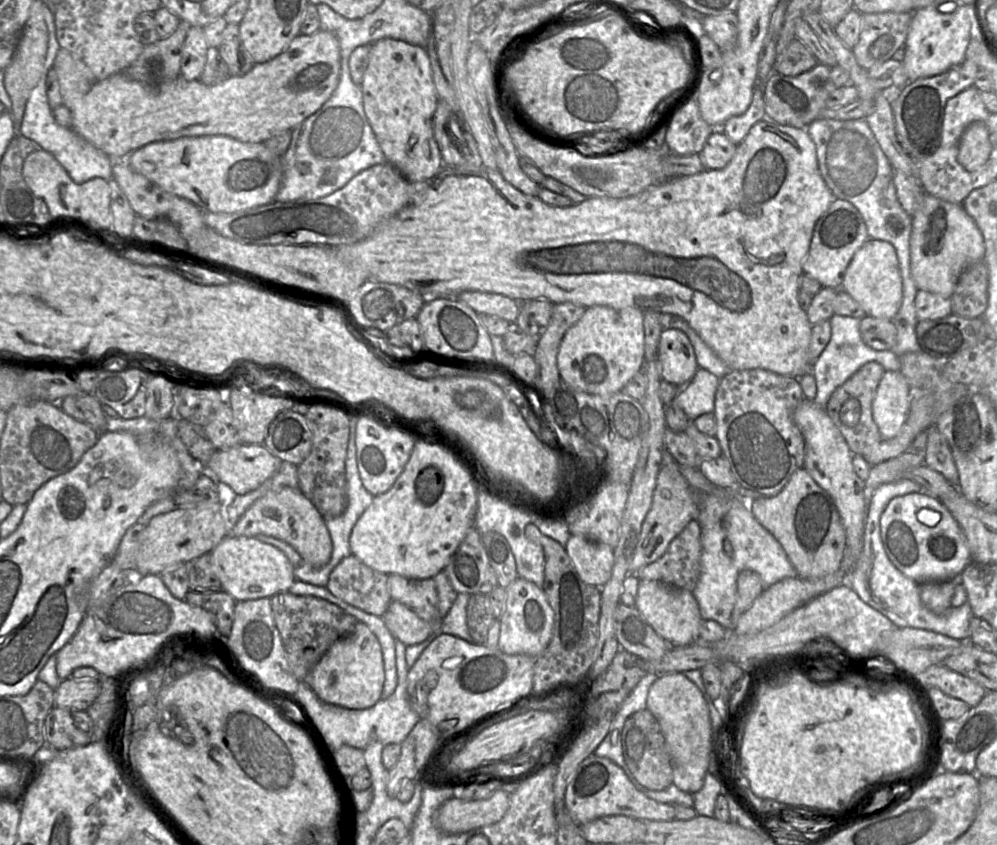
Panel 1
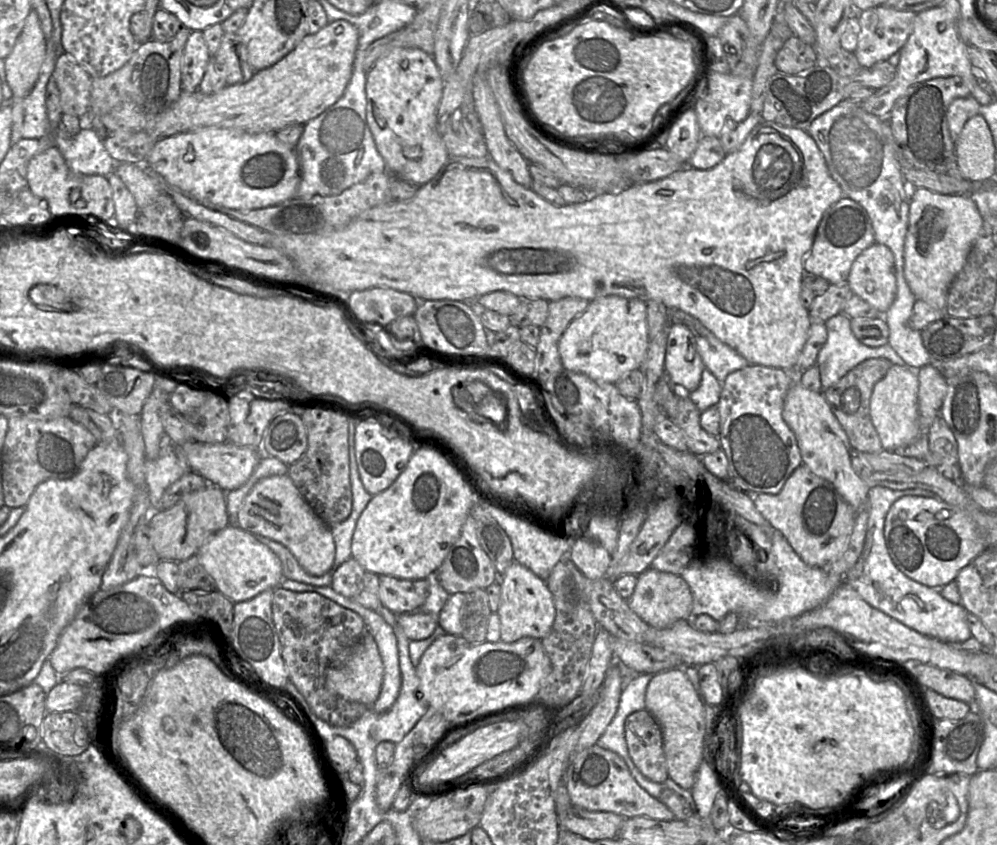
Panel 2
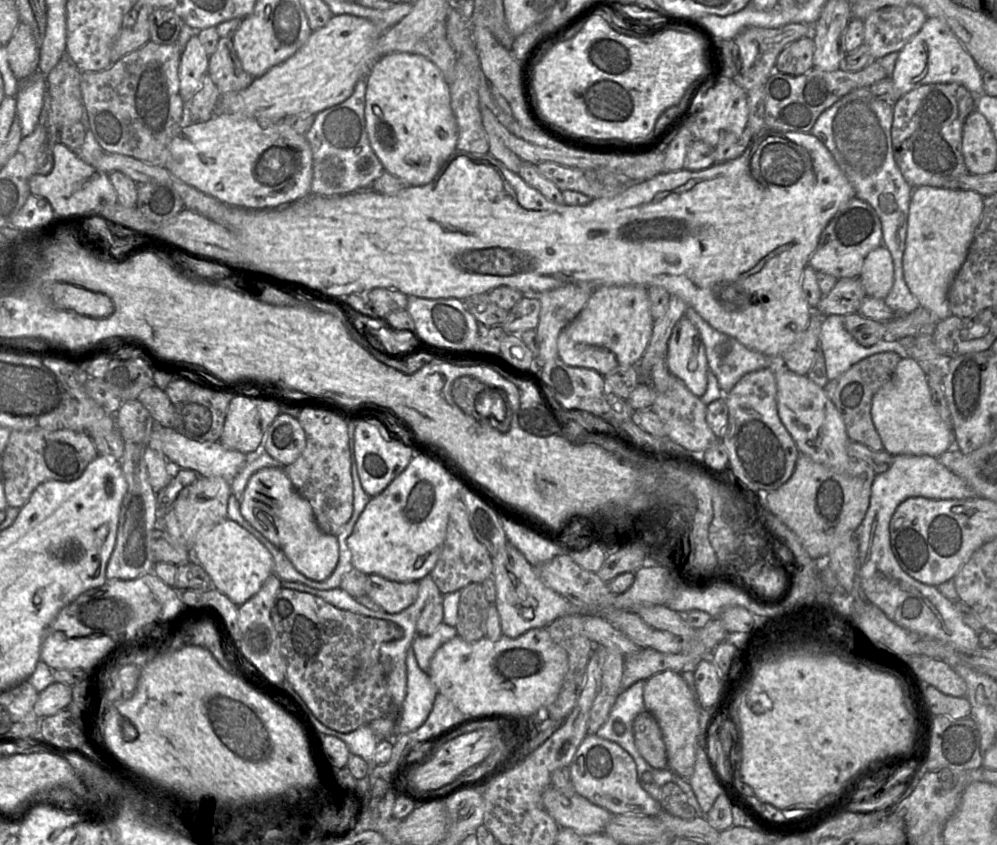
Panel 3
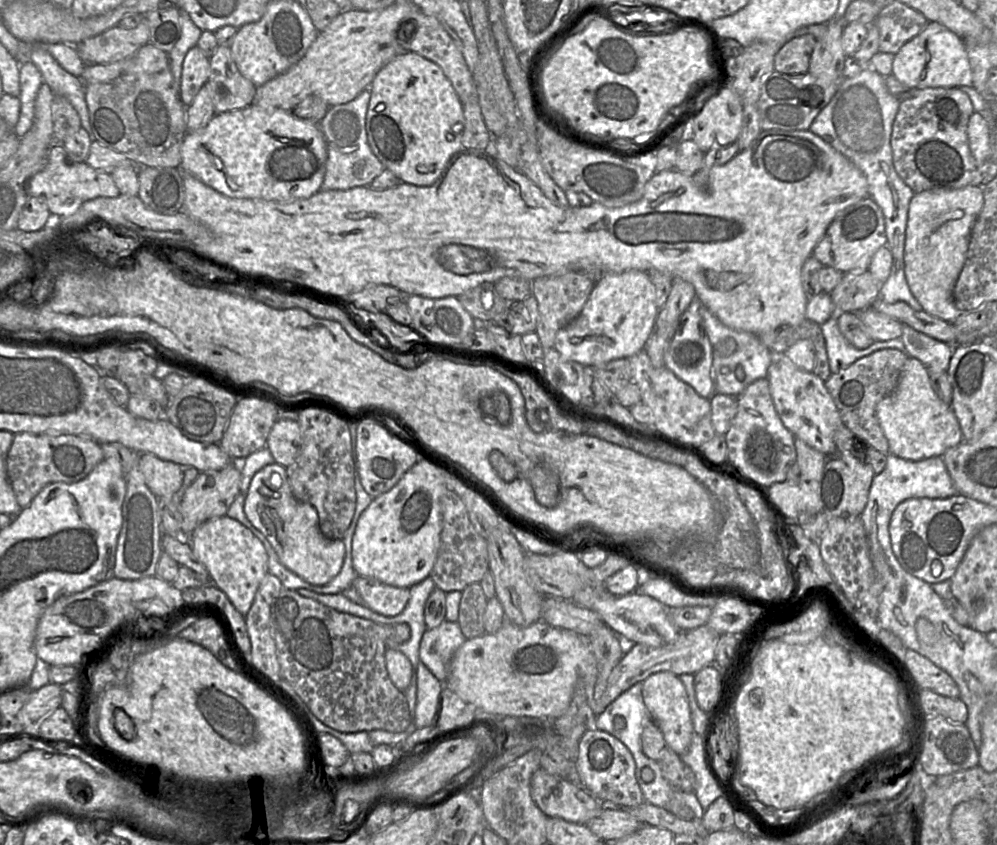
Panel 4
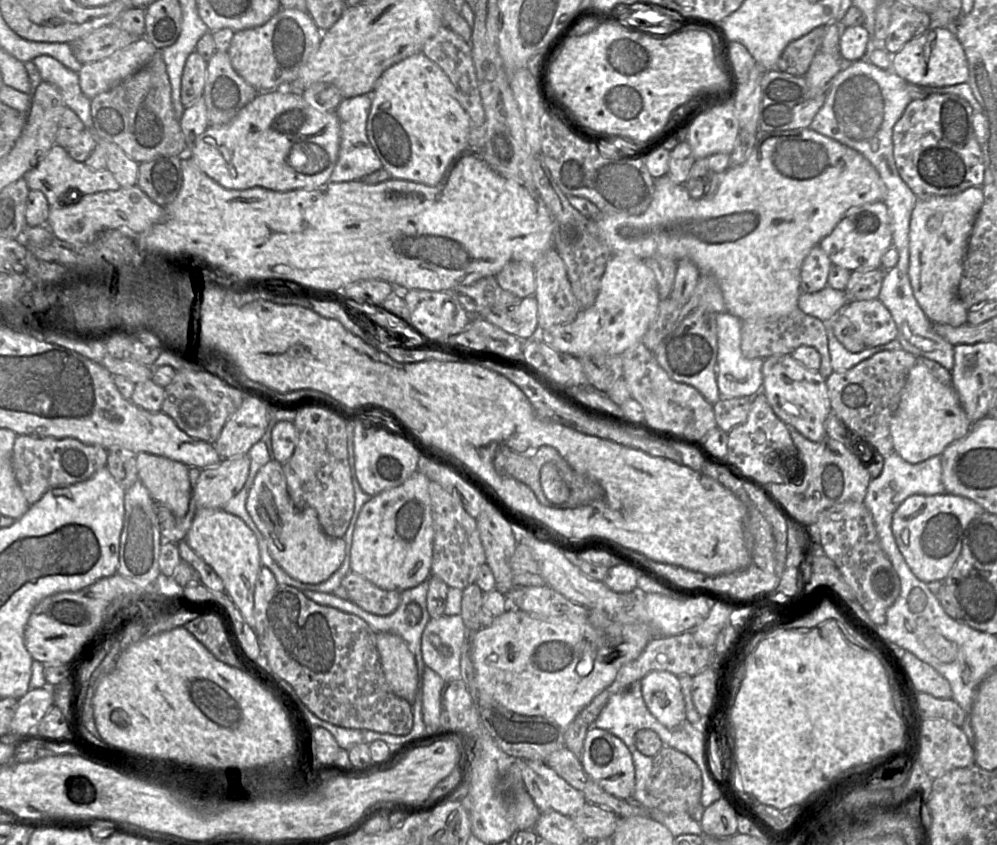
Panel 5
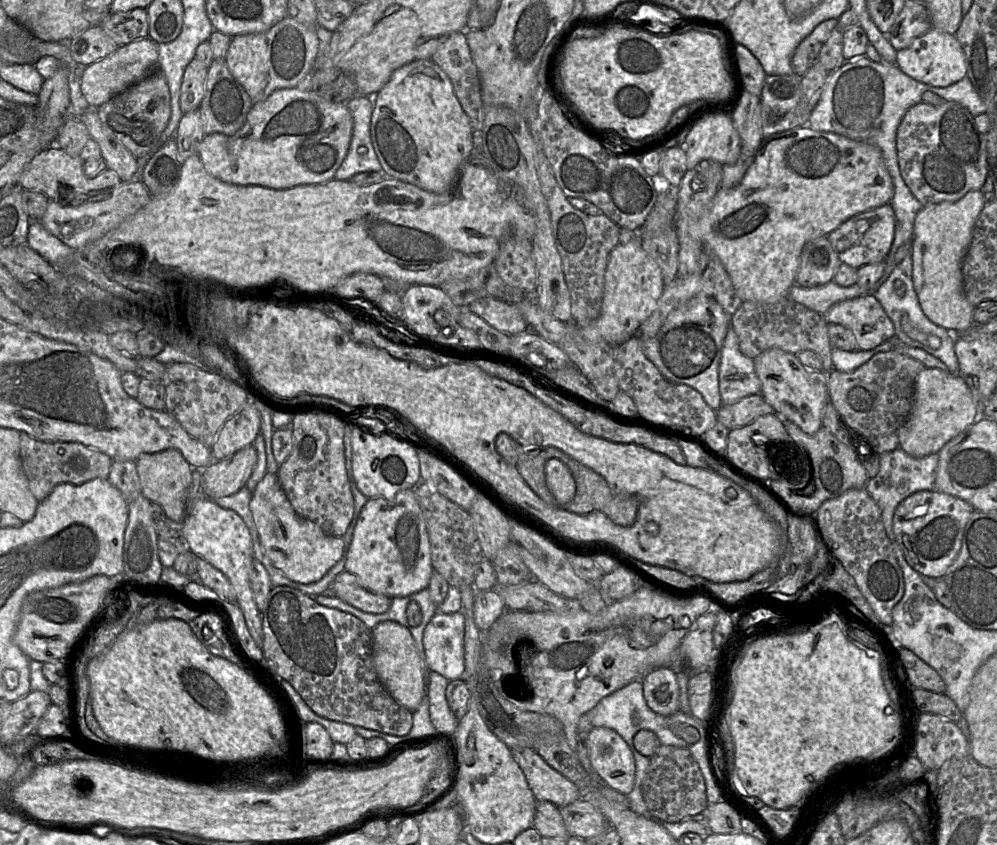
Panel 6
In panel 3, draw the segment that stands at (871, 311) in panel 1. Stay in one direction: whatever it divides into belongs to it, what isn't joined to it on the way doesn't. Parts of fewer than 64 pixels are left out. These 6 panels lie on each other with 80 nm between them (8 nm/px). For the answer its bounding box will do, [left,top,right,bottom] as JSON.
[858,245,894,300]

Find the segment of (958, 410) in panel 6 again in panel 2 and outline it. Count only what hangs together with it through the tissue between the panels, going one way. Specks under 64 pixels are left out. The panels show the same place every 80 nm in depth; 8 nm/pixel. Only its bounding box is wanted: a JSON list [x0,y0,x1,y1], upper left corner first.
[870,365,919,451]

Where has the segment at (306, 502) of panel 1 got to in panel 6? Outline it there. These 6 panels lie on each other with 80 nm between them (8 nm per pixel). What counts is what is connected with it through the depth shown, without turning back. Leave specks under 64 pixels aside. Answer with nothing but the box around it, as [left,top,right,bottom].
[249,474,343,584]

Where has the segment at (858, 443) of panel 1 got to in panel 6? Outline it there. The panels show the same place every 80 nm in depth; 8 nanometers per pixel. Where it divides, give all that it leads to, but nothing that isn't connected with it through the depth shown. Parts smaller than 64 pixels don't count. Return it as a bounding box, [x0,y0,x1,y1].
[828,350,925,454]

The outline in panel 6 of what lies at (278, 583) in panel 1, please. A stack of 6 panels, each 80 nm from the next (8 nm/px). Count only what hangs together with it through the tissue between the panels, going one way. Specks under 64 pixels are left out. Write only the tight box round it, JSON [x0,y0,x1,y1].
[182,497,262,648]

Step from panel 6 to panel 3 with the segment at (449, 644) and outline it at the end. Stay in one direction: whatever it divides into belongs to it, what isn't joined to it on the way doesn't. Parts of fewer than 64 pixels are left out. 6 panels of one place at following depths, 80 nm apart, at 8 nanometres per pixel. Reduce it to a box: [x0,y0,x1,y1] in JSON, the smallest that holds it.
[412,623,457,674]

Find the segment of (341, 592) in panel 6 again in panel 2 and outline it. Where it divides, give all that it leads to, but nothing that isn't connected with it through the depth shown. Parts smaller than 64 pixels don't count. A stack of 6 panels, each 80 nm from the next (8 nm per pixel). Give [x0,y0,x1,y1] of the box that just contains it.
[379,576,430,615]

